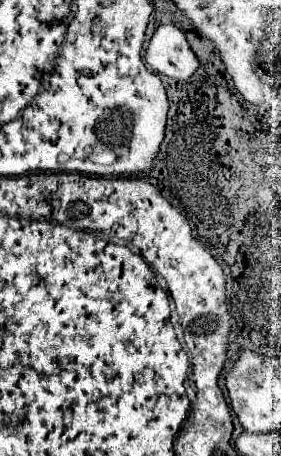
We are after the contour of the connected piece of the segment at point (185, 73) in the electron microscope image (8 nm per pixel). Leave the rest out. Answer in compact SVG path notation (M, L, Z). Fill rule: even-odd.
M164 24L156 28L144 58L154 72L178 82L190 80L200 66L184 32L178 30L174 24Z

